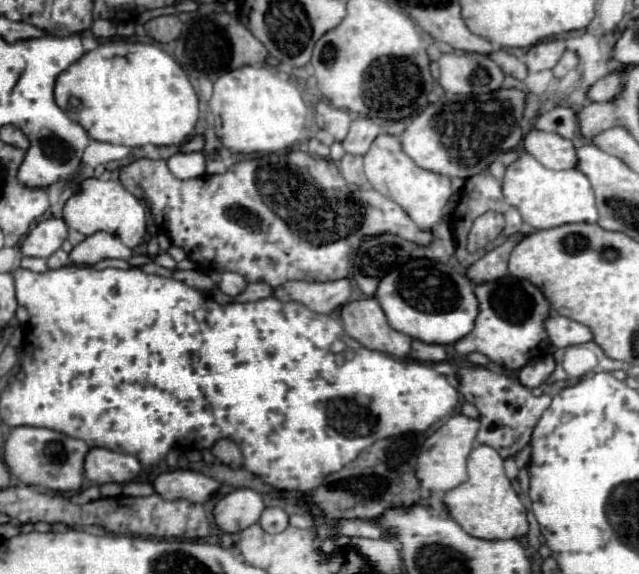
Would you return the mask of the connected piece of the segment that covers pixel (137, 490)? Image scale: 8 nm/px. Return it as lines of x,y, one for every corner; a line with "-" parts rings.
131,481
131,483
123,485
123,493
131,495
131,497
141,497
141,495
151,495
155,491
153,491
151,483
147,483
147,481

